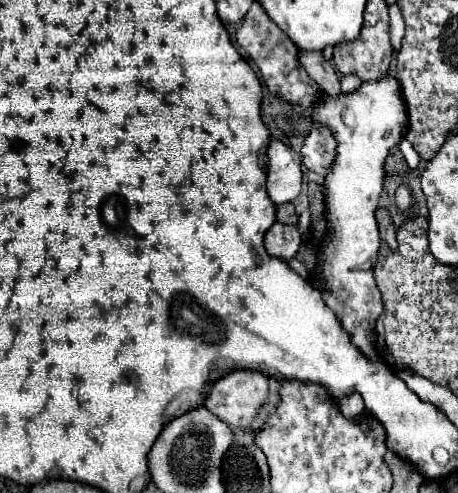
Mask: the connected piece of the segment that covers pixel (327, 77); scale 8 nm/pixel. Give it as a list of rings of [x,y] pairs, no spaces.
[[[300,51],[298,53],[298,63],[304,67],[304,71],[318,83],[326,95],[340,95],[340,83],[338,83],[338,73],[334,71],[332,63],[324,59],[322,51]]]

